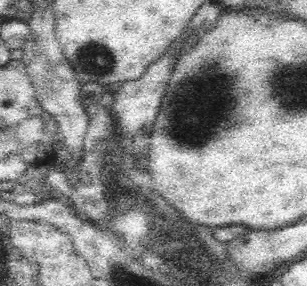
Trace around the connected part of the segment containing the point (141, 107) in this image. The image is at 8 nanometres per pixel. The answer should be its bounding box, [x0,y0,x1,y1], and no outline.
[108,55,176,136]

